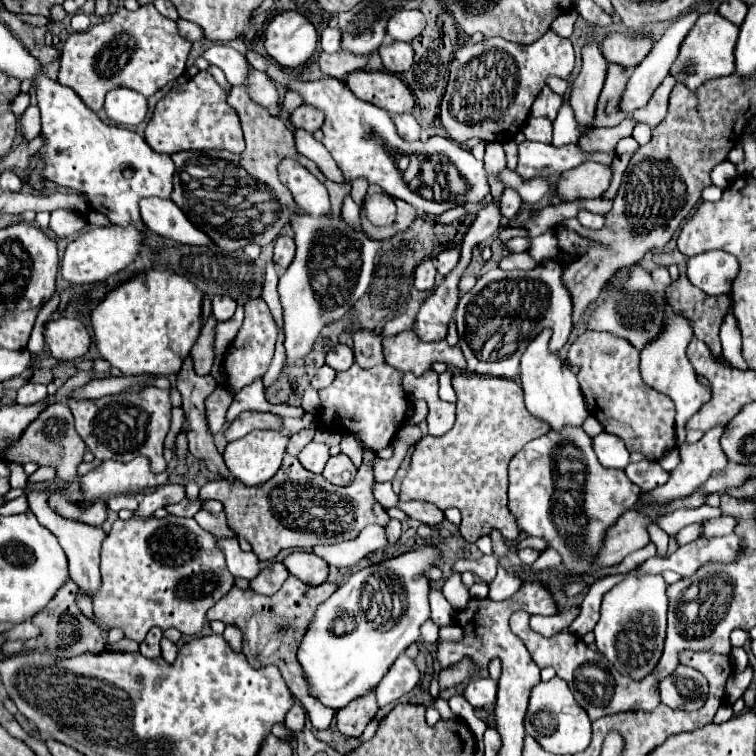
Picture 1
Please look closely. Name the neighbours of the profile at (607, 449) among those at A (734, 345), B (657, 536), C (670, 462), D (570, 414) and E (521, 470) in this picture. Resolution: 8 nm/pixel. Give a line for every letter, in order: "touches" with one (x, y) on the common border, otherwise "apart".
A: apart
B: apart
C: apart
D: apart
E: touches (598, 459)

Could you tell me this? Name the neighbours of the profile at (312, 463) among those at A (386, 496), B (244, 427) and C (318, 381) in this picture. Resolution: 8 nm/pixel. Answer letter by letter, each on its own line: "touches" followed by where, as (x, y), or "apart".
A: apart
B: apart
C: apart

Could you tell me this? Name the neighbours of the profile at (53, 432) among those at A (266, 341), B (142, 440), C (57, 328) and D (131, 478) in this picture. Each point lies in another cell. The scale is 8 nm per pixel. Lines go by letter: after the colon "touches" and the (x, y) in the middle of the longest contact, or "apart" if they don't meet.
A: apart
B: touches (75, 428)
C: apart
D: touches (77, 468)

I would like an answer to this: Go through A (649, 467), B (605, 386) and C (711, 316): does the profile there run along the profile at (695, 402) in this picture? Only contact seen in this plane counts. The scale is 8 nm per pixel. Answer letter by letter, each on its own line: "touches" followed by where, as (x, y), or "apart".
A: apart
B: touches (661, 393)
C: touches (683, 317)

